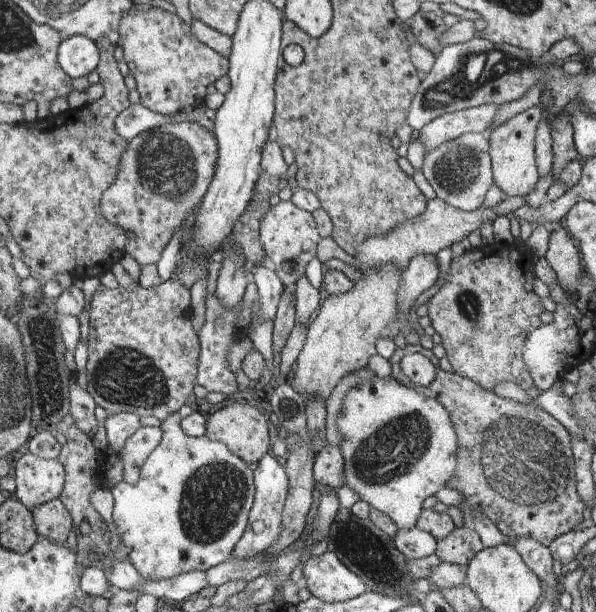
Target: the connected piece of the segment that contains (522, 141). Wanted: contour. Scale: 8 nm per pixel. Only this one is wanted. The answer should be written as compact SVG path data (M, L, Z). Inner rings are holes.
M539 104L532 106L495 127L488 138L489 156L491 159L491 174L493 183L507 196L528 195L534 189L539 175L535 162L536 126L541 116Z

